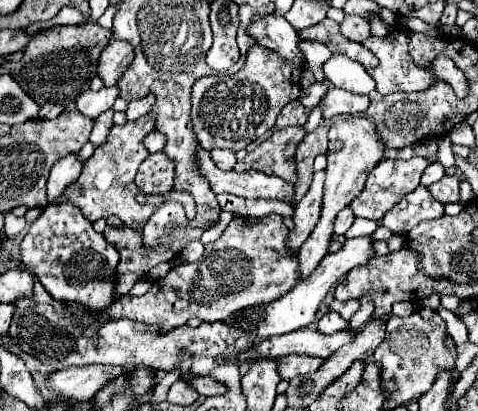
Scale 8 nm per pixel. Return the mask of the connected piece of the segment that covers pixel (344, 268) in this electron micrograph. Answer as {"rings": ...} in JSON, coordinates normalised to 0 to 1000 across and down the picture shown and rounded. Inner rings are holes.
{"rings":[[[774,572],[766,577],[745,577],[745,582],[724,582],[720,601],[703,616],[686,616],[678,625],[678,640],[669,640],[669,650],[661,650],[661,659],[628,684],[611,708],[603,708],[590,727],[565,737],[561,747],[556,742],[544,742],[544,747],[527,747],[519,757],[506,757],[502,766],[494,766],[494,776],[510,776],[519,766],[527,766],[527,786],[510,786],[506,796],[527,805],[531,815],[544,815],[544,820],[563,820],[569,815],[594,815],[598,810],[611,810],[619,800],[636,800],[644,796],[657,771],[661,771],[661,757],[665,757],[665,742],[678,732],[686,703],[695,693],[703,693],[728,659],[736,659],[741,650],[749,645],[770,645],[770,635],[782,625],[782,582]]]}

